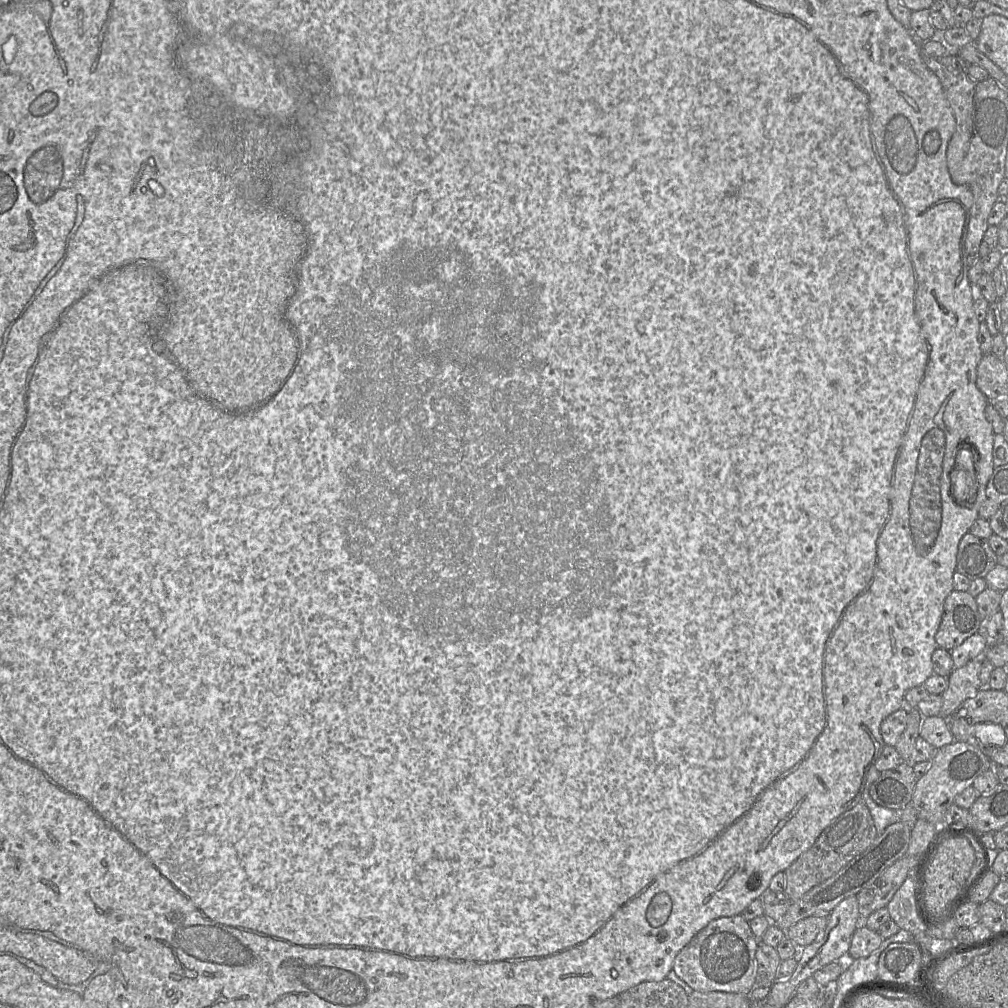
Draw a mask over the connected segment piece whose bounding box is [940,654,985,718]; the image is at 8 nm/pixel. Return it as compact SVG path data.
M982 657L969 661L960 668L954 668L948 679L948 686L941 694L942 707L941 713L945 718L951 717L963 704L963 702L973 697L981 688L979 671L984 661Z

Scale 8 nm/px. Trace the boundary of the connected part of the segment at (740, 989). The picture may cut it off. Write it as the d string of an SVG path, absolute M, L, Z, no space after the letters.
M741 915L717 918L709 922L680 950L674 959L672 970L694 991L749 995L755 987L758 941L748 921Z

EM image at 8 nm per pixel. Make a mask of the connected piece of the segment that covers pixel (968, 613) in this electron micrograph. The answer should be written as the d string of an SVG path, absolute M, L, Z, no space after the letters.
M953 590L945 599L935 641L939 648L951 651L980 628L981 618L975 598L967 591Z

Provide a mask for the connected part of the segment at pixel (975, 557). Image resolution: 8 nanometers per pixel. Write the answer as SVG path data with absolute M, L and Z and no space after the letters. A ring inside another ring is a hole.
M967 532L958 545L956 571L968 579L985 578L998 563L998 557L987 540Z

